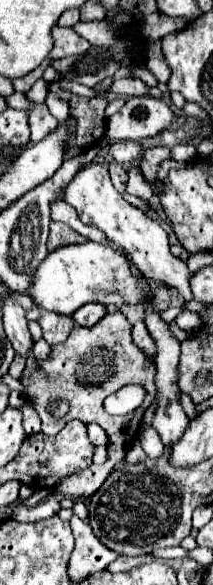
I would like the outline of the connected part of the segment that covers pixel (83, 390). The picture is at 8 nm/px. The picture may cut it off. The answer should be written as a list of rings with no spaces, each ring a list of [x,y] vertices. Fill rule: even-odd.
[[[115,311],[115,313],[107,313],[95,327],[87,329],[81,325],[75,325],[67,341],[53,345],[51,359],[41,361],[37,365],[39,365],[39,371],[31,379],[21,379],[21,381],[27,385],[25,395],[35,405],[43,421],[41,431],[45,435],[59,433],[65,427],[65,423],[71,419],[79,419],[83,423],[99,423],[107,431],[107,437],[109,437],[107,463],[91,465],[85,471],[75,473],[57,485],[57,491],[61,495],[69,495],[75,499],[89,499],[105,483],[113,467],[123,461],[125,447],[135,439],[143,413],[155,399],[155,359],[149,357],[143,349],[139,349],[133,343],[129,333],[129,321],[123,317],[121,311]],[[129,383],[139,383],[147,389],[147,397],[143,405],[135,409],[131,415],[123,415],[123,417],[107,415],[103,409],[103,399]],[[57,401],[69,403],[69,413],[65,417],[53,417],[49,413],[49,407]]]

